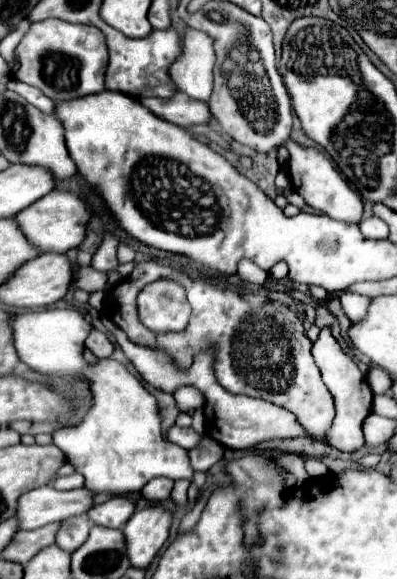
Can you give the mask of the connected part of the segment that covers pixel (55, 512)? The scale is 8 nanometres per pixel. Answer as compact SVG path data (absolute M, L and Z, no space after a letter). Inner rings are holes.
M43 485L27 491L19 499L19 529L37 529L67 517L83 515L93 507L93 491L87 487L59 491L53 485Z

